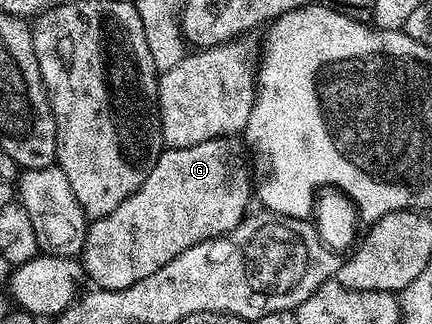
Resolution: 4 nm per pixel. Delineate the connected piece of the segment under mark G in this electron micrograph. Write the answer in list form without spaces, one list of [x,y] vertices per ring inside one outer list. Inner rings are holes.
[[[222,136],[209,142],[197,142],[197,146],[167,148],[157,158],[157,166],[149,170],[149,178],[145,178],[138,190],[125,198],[113,214],[90,221],[81,253],[82,271],[86,279],[88,276],[95,282],[96,289],[125,290],[173,262],[173,258],[189,250],[189,246],[232,232],[248,215],[250,200],[253,200],[253,172],[242,139]]]

